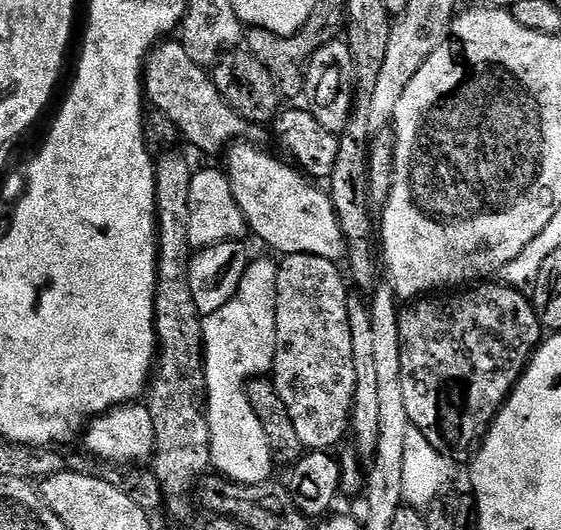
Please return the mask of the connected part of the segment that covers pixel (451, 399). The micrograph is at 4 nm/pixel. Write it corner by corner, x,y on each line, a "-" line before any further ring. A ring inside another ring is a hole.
480,283
475,287
469,288
467,291
457,292
460,293
457,297
425,295
413,300
411,303
405,304
408,306
405,307
404,305
399,310
401,389
403,402
406,407
406,415
408,416
411,428
417,429
428,440
430,447
434,447
439,453
449,459
457,459
456,457
464,456
467,458
479,446
480,442
483,441
485,435
488,433
488,428
492,425
492,420
500,412
505,401
508,400
508,394
512,392
512,388
516,386
516,382
524,374
524,368
527,367
529,361
532,359
534,350
542,341
542,336
540,337
542,326
536,318
536,308
532,306
531,300
521,290
511,289
510,286
503,283
495,283
496,285
484,284
488,283

